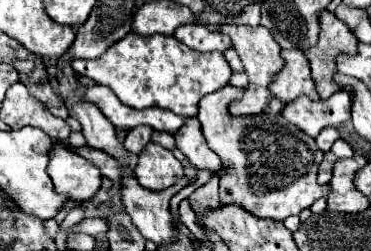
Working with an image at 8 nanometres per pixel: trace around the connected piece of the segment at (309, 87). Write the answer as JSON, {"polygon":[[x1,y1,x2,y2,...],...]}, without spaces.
{"polygon":[[283,49,281,57,285,65,279,75,271,79,269,91,283,103,289,103,299,95,307,95,311,101,319,101,315,81,311,77,311,65,305,53,299,49]]}

